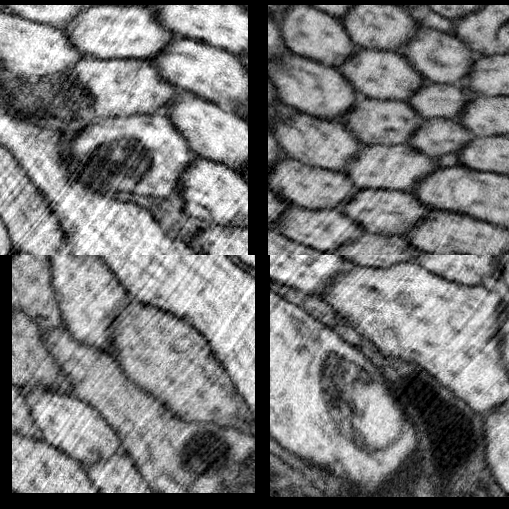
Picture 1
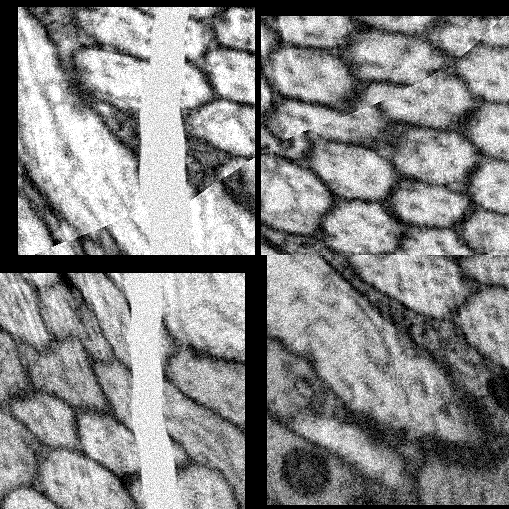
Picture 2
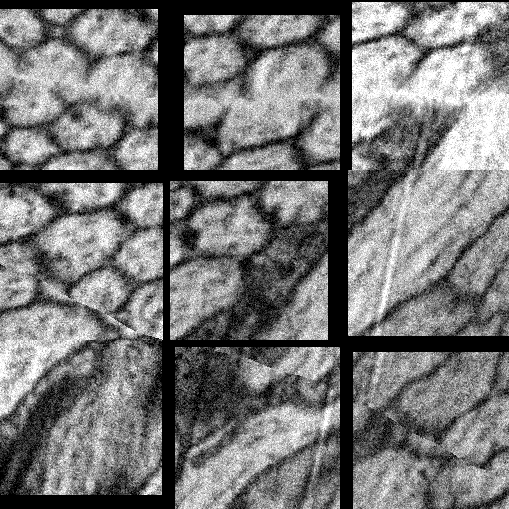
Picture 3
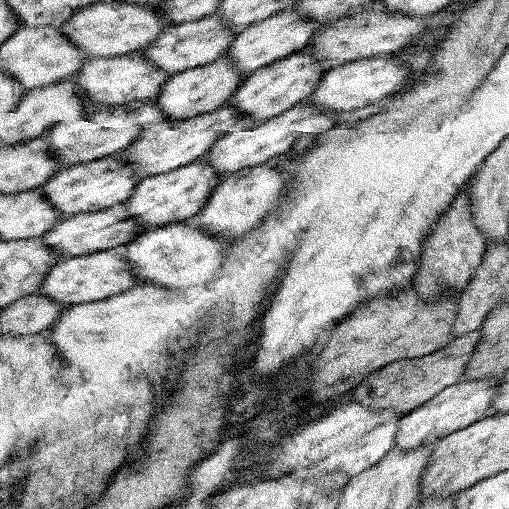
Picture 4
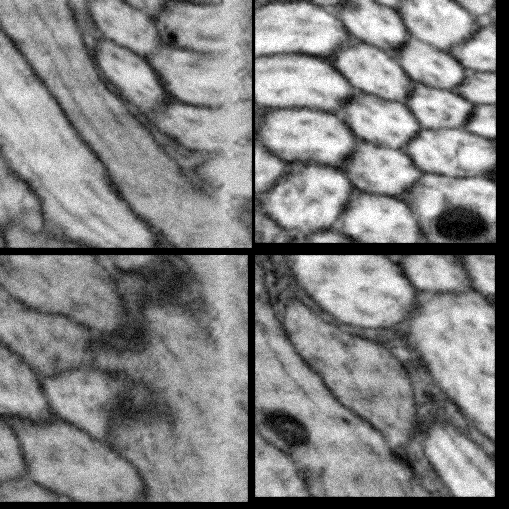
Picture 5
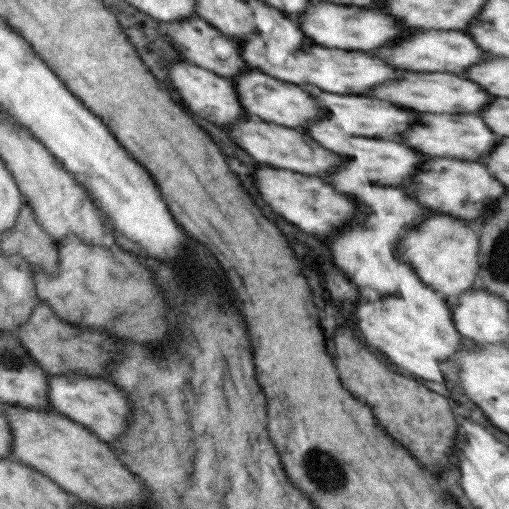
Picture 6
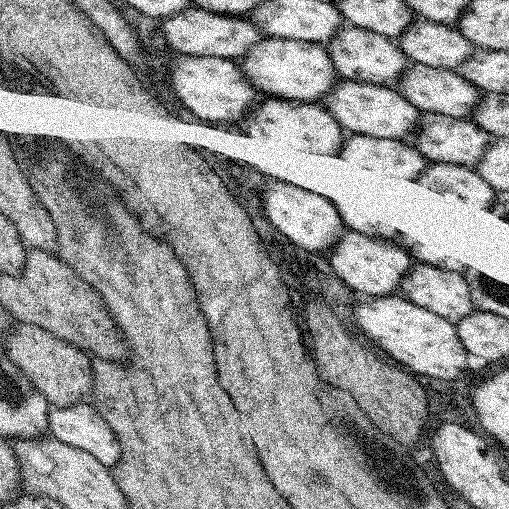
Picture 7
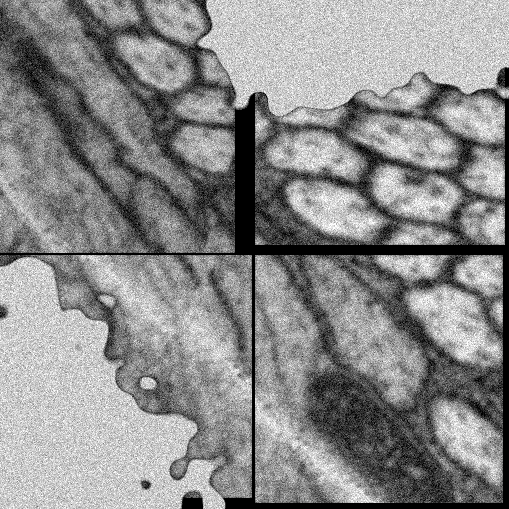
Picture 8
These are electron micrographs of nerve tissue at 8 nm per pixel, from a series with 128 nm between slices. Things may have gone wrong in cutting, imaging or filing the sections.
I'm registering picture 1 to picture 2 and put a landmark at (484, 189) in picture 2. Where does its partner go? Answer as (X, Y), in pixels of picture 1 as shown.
(388, 172)

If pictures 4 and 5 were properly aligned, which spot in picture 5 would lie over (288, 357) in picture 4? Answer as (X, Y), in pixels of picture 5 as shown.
(172, 308)

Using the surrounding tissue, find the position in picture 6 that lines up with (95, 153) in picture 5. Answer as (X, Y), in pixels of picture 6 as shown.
(149, 166)

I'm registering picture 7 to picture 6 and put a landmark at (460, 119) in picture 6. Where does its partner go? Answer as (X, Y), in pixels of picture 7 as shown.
(436, 117)

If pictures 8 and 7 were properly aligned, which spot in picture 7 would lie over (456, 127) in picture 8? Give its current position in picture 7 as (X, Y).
(441, 105)

